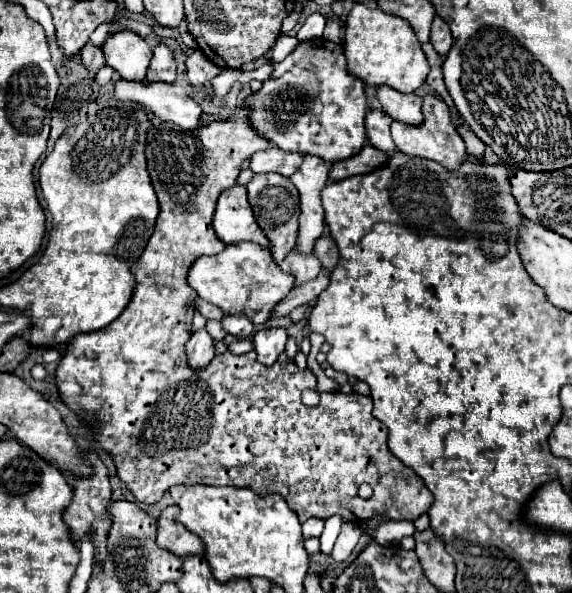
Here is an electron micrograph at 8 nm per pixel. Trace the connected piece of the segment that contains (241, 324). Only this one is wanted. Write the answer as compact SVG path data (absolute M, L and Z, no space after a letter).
M225 315L221 319L221 325L225 333L237 337L237 339L249 339L253 333L253 323L245 315Z

